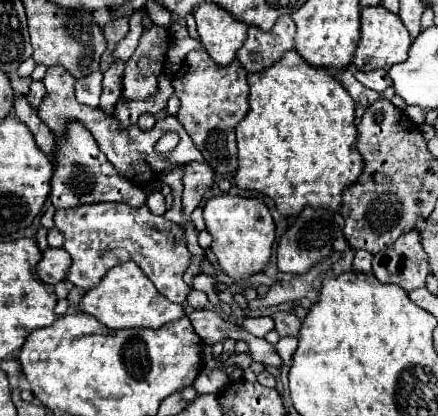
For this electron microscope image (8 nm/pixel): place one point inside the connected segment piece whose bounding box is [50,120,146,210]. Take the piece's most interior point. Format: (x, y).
(81, 174)

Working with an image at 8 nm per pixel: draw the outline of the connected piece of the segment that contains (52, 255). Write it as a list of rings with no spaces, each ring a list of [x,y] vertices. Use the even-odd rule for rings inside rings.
[[[48,248],[42,252],[42,260],[36,266],[38,278],[46,284],[58,284],[66,278],[66,270],[70,266],[70,256],[64,248]]]

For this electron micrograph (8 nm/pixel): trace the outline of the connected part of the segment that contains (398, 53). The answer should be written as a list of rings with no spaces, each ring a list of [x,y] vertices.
[[[382,4],[362,8],[362,28],[360,28],[360,32],[362,32],[362,38],[360,38],[360,44],[356,48],[356,56],[354,56],[354,62],[352,62],[360,70],[390,68],[392,64],[398,64],[398,62],[406,60],[412,38],[404,28],[402,18],[398,18],[392,12],[386,12]]]

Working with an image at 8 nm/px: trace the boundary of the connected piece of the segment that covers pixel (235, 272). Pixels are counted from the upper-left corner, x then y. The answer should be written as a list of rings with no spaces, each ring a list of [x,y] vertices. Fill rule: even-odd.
[[[232,194],[212,196],[204,204],[204,222],[206,230],[214,238],[210,248],[216,254],[220,268],[228,276],[232,276],[234,280],[242,280],[264,270],[264,266],[270,260],[276,232],[274,232],[274,220],[262,200],[232,196]]]

